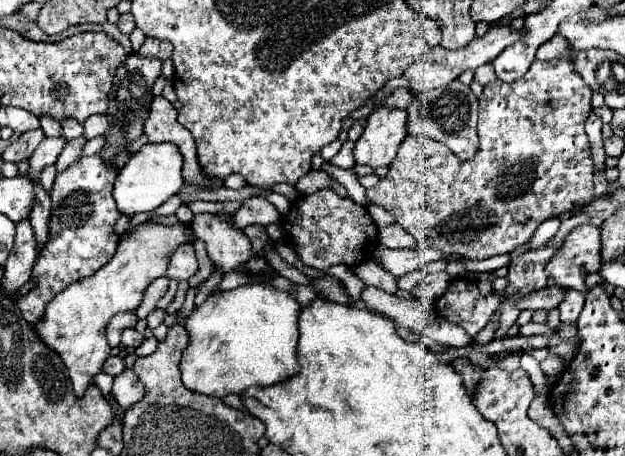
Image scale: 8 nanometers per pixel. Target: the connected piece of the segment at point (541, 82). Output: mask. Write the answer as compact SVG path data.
M555 58L555 60L547 60L547 62L535 60L523 78L519 78L511 84L507 84L503 80L495 80L485 86L485 90L479 98L479 150L477 150L475 158L461 162L451 150L447 150L443 144L437 144L435 140L429 140L427 136L407 136L403 140L395 160L389 166L389 174L385 178L381 178L377 186L367 190L367 198L369 198L369 202L375 202L375 204L381 204L383 208L387 208L395 216L395 222L417 238L419 246L433 246L435 250L441 250L445 254L459 254L459 256L471 258L471 260L485 260L495 254L509 254L515 248L527 244L541 222L545 222L549 218L557 218L563 212L569 212L573 208L585 206L595 198L593 180L591 180L593 166L591 166L591 154L589 154L589 140L585 134L585 122L593 110L591 96L593 96L593 90L575 72L569 58Z

